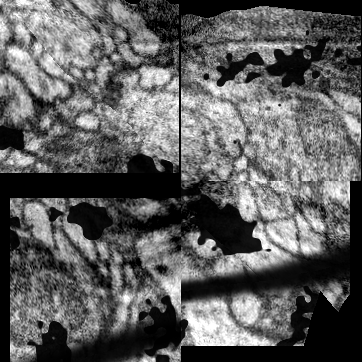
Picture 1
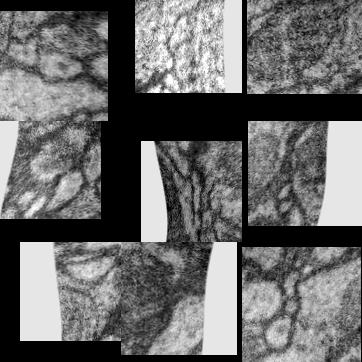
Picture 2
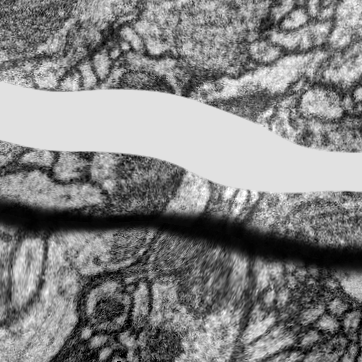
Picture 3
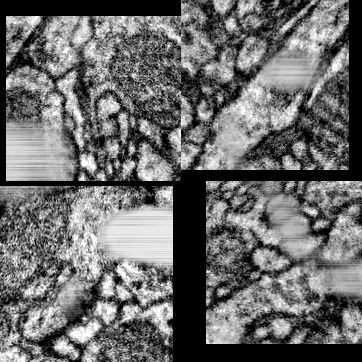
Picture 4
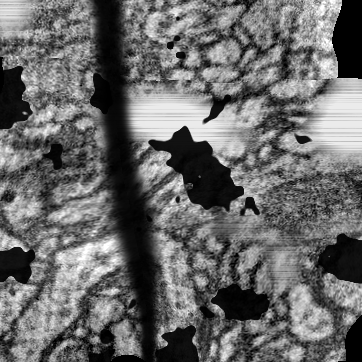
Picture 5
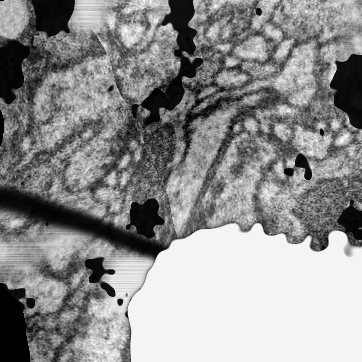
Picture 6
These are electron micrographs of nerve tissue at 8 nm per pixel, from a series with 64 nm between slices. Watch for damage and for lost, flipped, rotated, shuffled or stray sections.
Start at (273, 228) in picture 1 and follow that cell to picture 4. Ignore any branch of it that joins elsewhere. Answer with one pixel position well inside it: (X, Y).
(222, 2)

